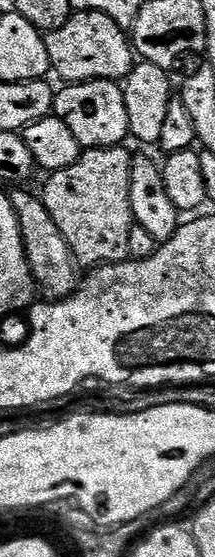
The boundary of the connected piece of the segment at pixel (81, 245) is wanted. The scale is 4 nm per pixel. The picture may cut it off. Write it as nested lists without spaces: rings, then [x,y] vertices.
[[[119,145],[112,146],[111,148],[103,148],[102,150],[85,150],[79,156],[79,160],[75,164],[71,164],[71,168],[52,171],[52,173],[46,177],[49,179],[45,182],[45,194],[43,193],[45,207],[47,208],[47,212],[51,212],[51,220],[55,220],[55,228],[59,228],[59,232],[63,232],[63,240],[67,240],[74,259],[76,259],[82,267],[100,268],[114,262],[130,261],[128,237],[131,236],[131,230],[135,223],[133,213],[131,212],[131,172],[129,171],[129,167],[133,165],[134,155],[132,153],[128,154],[125,149],[126,147],[124,145]]]

